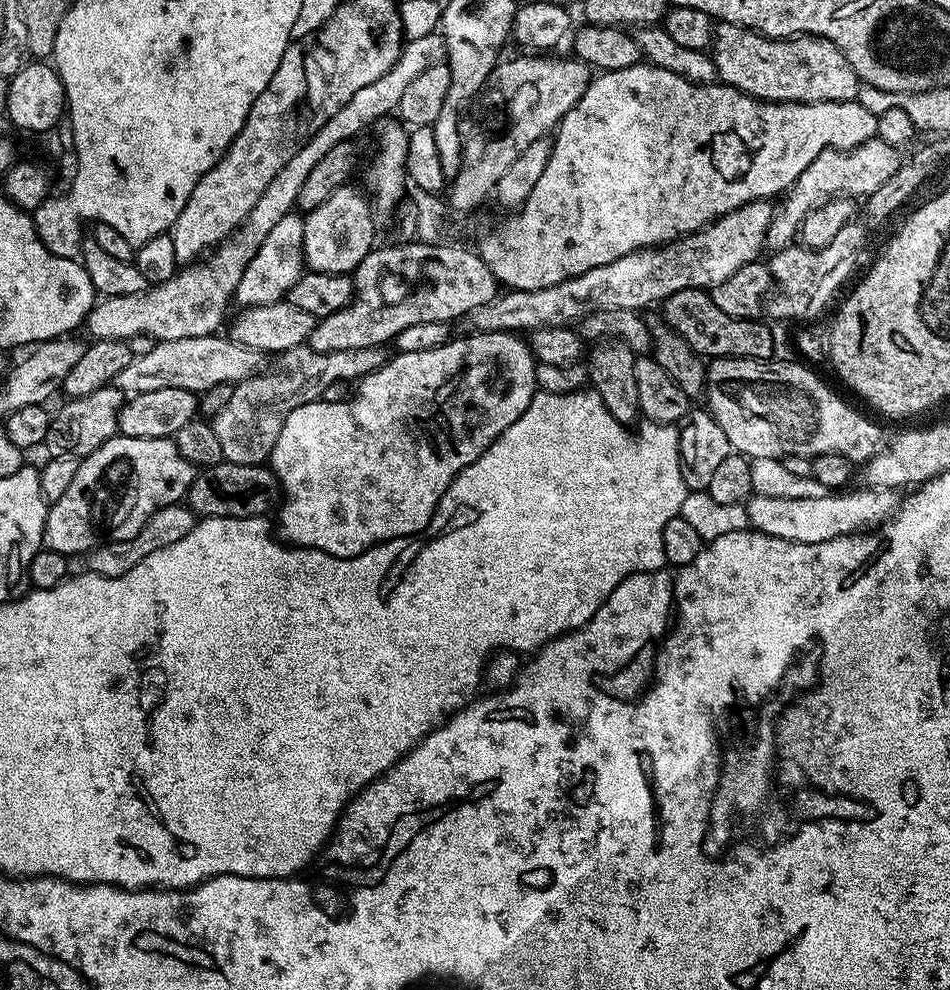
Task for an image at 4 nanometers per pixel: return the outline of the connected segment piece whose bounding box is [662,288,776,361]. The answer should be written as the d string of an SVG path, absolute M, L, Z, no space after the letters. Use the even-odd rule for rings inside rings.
M691 288L678 290L678 294L670 294L670 298L662 301L664 308L663 323L673 328L684 341L705 358L722 356L743 356L745 360L773 359L776 340L766 325L759 319L743 320L730 314L722 314L718 306L714 306L711 295L705 289Z

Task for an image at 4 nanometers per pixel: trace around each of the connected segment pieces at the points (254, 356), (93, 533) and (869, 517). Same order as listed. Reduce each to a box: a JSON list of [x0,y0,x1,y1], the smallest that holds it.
[[114,334,266,394],[44,434,197,558],[746,490,898,546]]

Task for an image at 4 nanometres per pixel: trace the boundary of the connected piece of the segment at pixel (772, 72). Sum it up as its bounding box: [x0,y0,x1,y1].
[710,23,862,104]

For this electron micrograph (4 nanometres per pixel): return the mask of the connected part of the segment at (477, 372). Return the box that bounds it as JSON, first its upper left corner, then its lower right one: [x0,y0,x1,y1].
[270,332,538,556]

